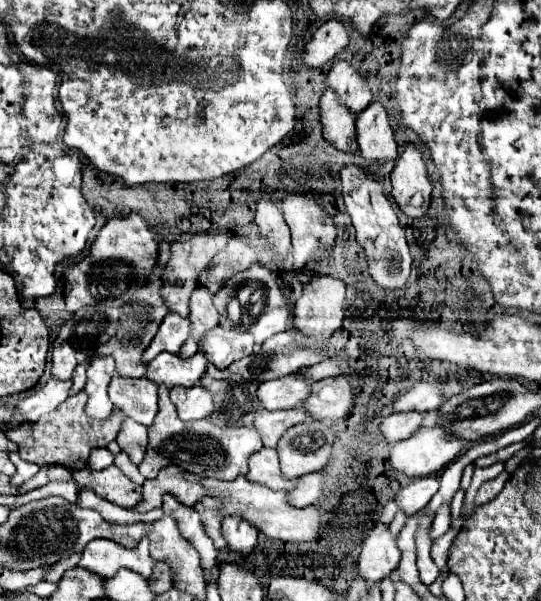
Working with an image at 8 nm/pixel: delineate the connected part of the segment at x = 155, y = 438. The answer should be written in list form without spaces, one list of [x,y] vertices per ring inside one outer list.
[[[158,387],[158,415],[154,417],[154,423],[148,427],[148,449],[144,455],[144,461],[140,463],[140,473],[146,479],[154,479],[158,471],[166,465],[178,465],[184,471],[196,473],[200,477],[214,477],[222,481],[232,481],[238,475],[248,473],[248,457],[262,449],[262,439],[256,435],[254,427],[226,427],[220,429],[208,419],[190,421],[184,423],[176,415],[176,407],[168,397],[166,387]]]

